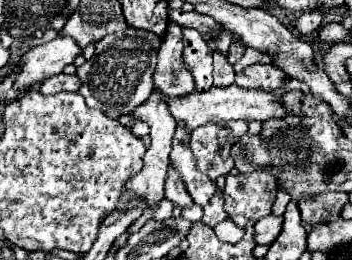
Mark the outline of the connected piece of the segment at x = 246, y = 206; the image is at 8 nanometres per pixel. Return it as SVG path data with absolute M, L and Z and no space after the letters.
M266 171L248 175L226 175L224 211L228 215L244 215L246 219L262 219L270 215L276 199L278 183Z

